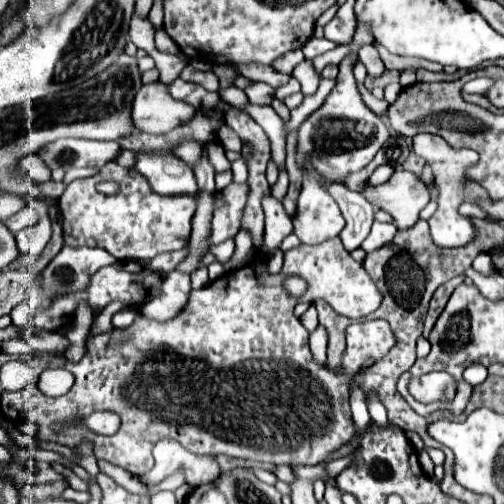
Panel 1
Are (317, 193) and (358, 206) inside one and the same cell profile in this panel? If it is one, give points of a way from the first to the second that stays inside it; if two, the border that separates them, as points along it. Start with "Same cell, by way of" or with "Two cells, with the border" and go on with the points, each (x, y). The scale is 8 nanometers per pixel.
Two cells, with the border (326, 184), (327, 190), (337, 201), (343, 218), (346, 220), (346, 226), (339, 234), (339, 237)

